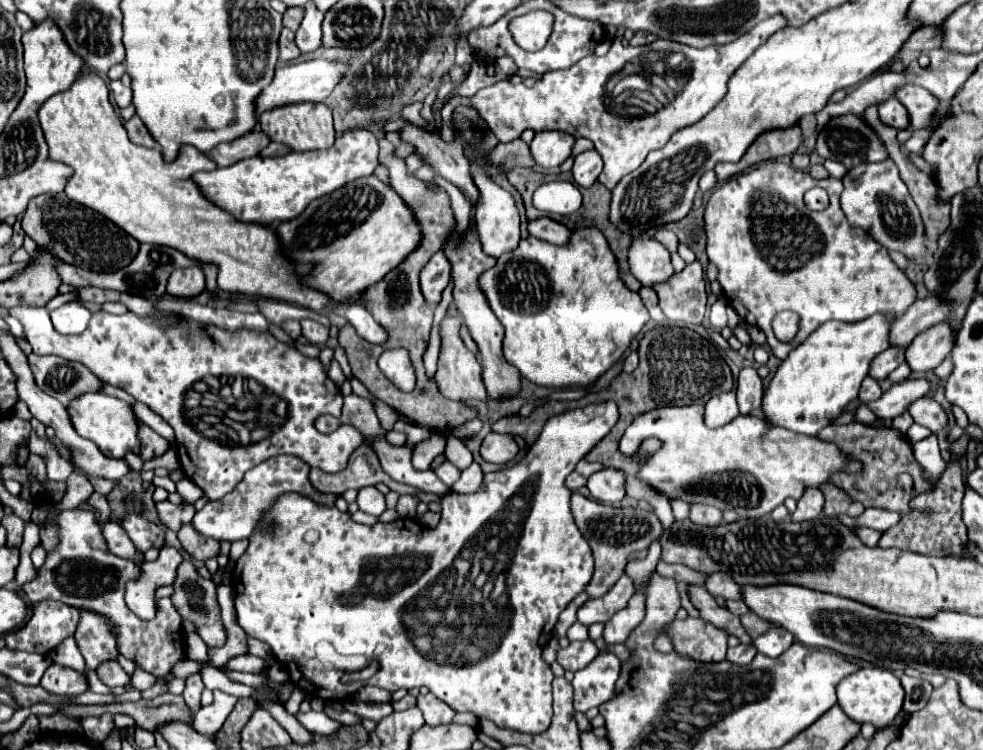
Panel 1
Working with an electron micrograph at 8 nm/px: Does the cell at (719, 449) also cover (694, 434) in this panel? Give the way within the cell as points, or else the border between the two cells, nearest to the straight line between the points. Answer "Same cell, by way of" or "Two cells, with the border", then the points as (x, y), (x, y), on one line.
Same cell, by way of (708, 438)

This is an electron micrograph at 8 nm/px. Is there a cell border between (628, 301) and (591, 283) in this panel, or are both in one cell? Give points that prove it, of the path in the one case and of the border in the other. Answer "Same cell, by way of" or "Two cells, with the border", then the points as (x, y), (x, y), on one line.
Same cell, by way of (628, 304), (622, 314)

